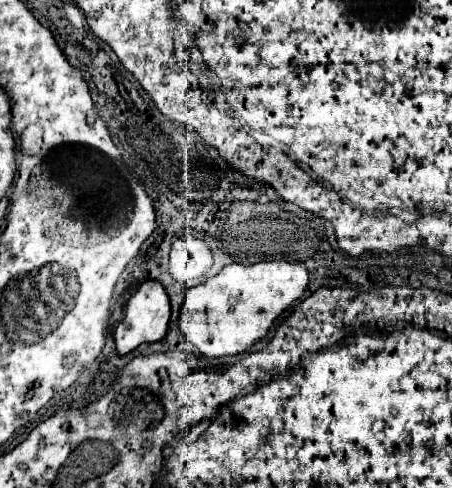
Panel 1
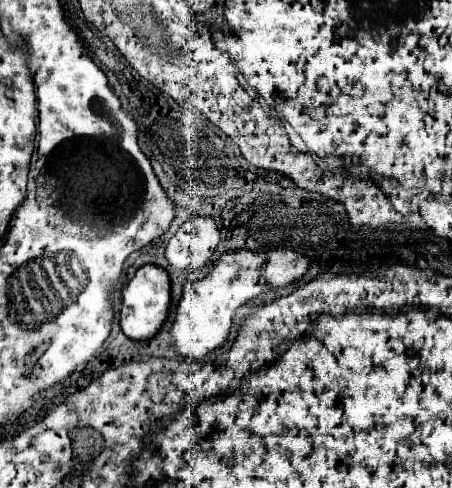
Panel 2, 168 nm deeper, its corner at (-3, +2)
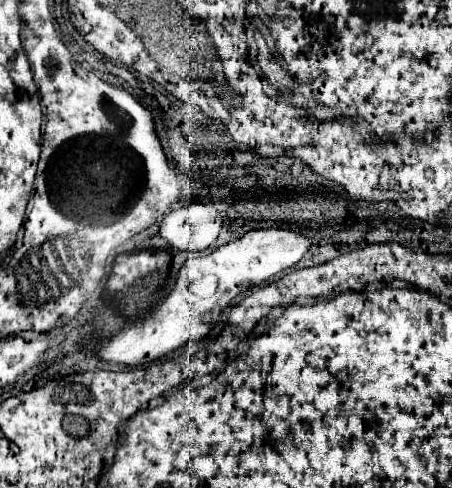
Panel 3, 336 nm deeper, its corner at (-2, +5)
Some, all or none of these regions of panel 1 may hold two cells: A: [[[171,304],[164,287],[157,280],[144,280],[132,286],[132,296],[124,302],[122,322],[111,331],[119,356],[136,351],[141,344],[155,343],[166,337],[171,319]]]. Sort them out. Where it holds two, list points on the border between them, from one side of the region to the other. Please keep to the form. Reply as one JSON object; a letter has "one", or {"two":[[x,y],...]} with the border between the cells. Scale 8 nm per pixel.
{"A":"one"}

